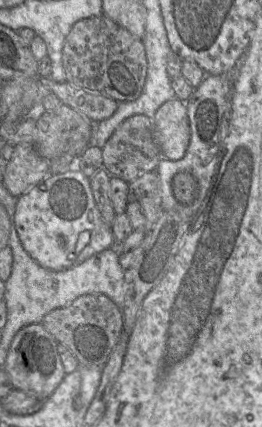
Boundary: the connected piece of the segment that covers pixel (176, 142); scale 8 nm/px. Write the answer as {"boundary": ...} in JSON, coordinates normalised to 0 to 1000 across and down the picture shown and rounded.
{"boundary":[[[653,232],[611,248],[580,281],[618,365],[649,375],[695,372],[725,328],[710,241]]]}

